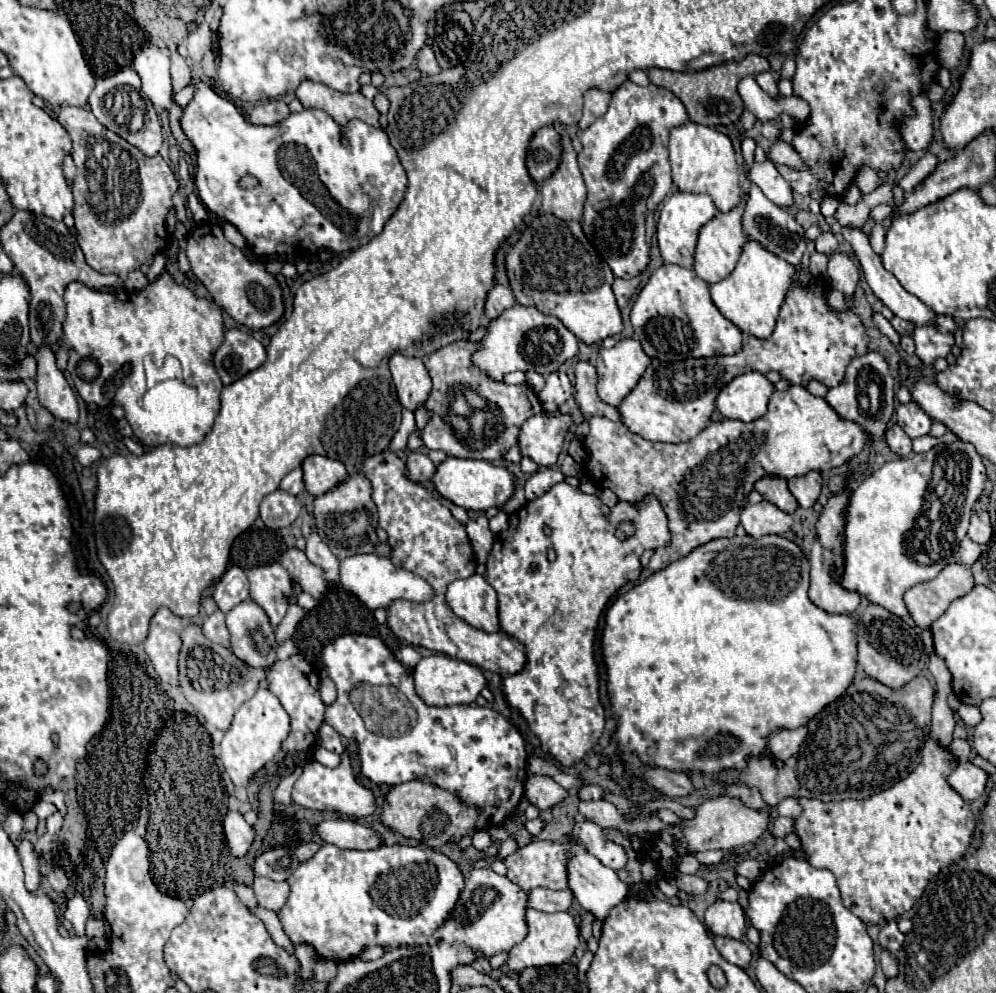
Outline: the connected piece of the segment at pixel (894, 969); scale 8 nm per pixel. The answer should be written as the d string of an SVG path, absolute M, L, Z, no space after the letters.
M882 950L880 966L882 966L882 972L884 972L886 976L896 976L896 974L898 974L898 964L896 964L896 960L890 956L890 952L886 952L886 950Z

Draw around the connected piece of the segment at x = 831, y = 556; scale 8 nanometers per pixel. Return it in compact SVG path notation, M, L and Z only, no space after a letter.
M844 492L842 496L832 496L824 508L824 512L818 518L816 524L816 542L812 546L812 552L808 556L810 562L810 590L808 598L828 614L854 614L856 608L860 606L860 596L856 592L848 592L840 586L840 576L842 576L842 530L844 530L844 504L848 502L848 494Z

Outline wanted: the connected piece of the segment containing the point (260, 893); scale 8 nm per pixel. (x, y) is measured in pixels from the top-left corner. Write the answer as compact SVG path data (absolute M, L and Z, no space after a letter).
M262 876L254 878L254 894L258 898L258 906L266 908L266 910L280 910L288 898L288 884L286 882L274 882Z

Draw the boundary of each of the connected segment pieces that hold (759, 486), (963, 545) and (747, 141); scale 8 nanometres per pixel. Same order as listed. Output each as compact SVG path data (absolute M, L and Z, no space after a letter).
M766 476L764 480L758 480L758 482L756 482L756 488L754 488L754 490L760 492L764 500L772 502L774 506L778 506L778 508L780 508L782 512L786 512L786 514L794 514L794 510L798 508L796 498L788 492L786 480Z
M966 536L958 546L958 556L964 566L972 566L980 558L980 546Z
M744 138L742 140L742 156L744 156L744 170L752 164L754 160L754 148L756 148L756 142L752 138Z

